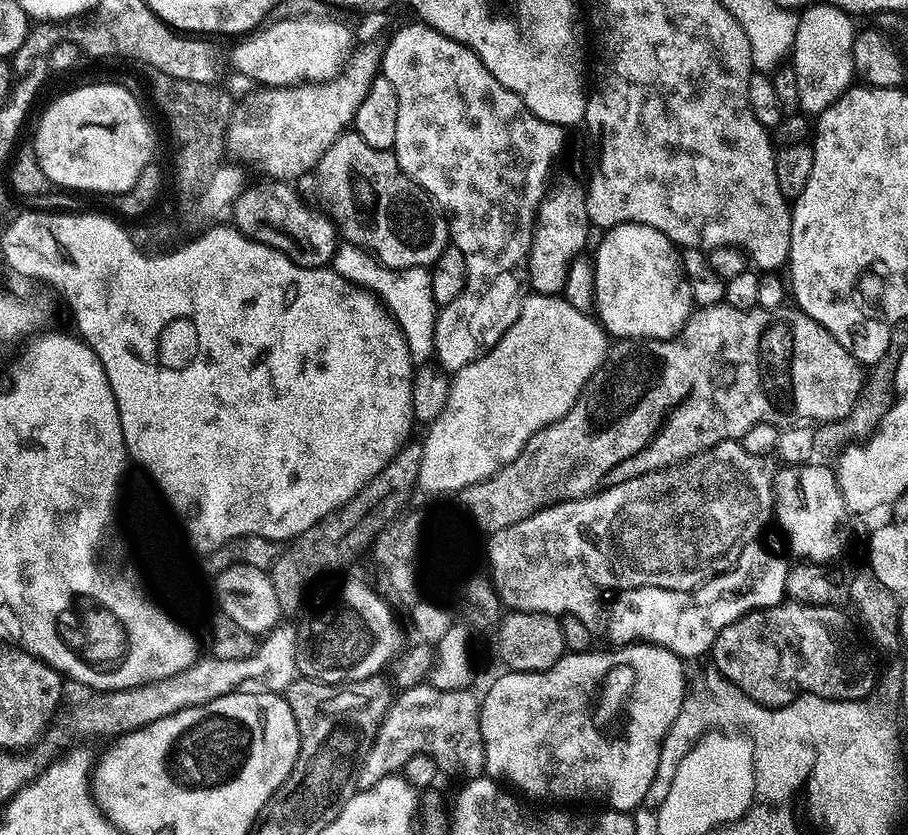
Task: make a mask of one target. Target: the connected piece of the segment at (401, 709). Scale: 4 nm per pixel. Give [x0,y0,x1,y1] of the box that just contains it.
[360,682,485,789]

